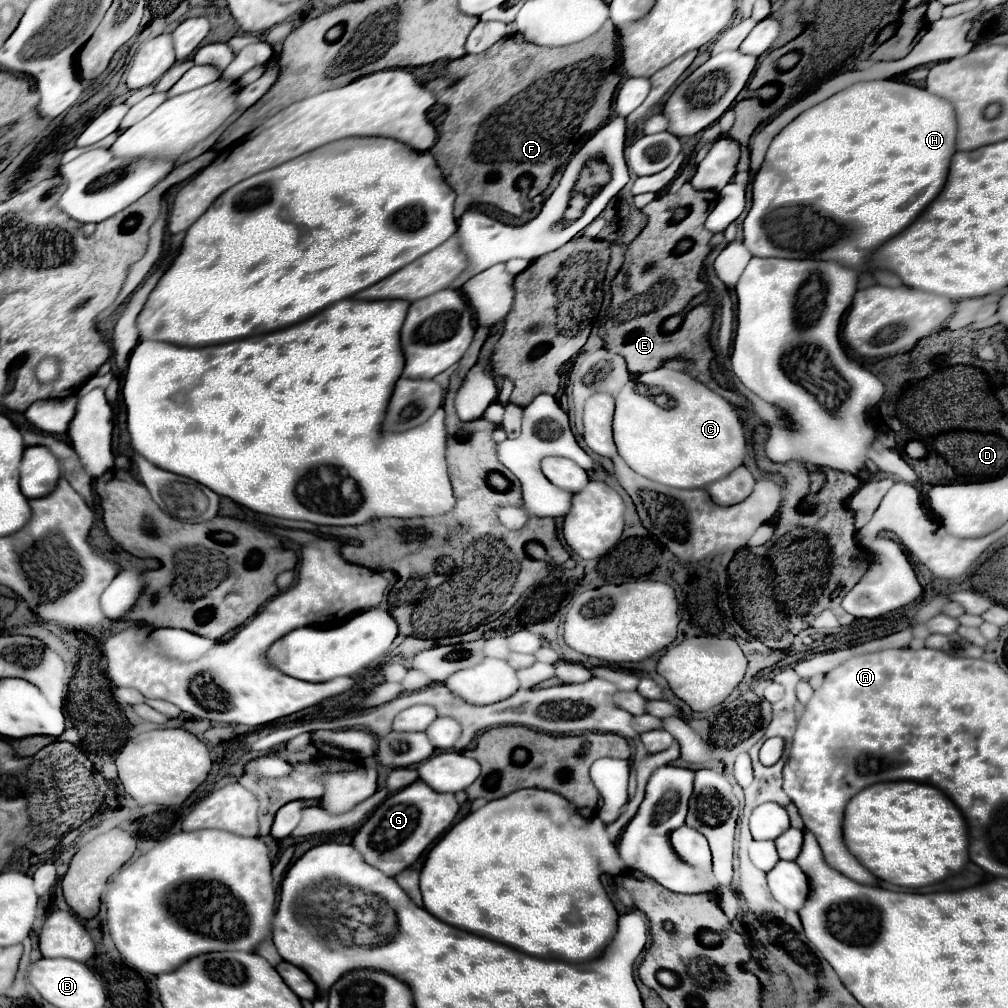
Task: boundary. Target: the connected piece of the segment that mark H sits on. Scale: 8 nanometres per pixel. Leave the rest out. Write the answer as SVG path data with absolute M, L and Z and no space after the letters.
M872 80L872 82L858 82L848 86L846 90L830 96L828 100L812 106L810 110L802 112L796 120L792 120L770 144L764 164L760 166L758 174L754 176L752 184L752 208L744 218L744 246L750 250L752 256L758 258L790 258L790 260L832 260L840 262L840 266L862 270L868 266L872 252L882 246L884 242L898 236L932 200L938 196L940 188L944 188L944 180L948 176L948 166L952 156L956 154L956 114L948 100L930 94L912 84L894 82L894 80Z

